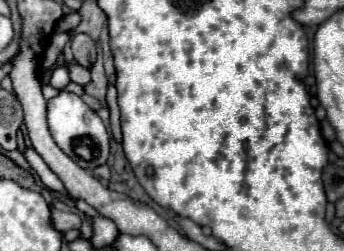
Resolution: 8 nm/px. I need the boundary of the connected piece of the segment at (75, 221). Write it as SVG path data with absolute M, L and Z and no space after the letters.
M52 207L52 227L56 227L56 231L66 233L68 229L78 229L82 223L82 217L76 213L66 213L66 211L58 211Z

